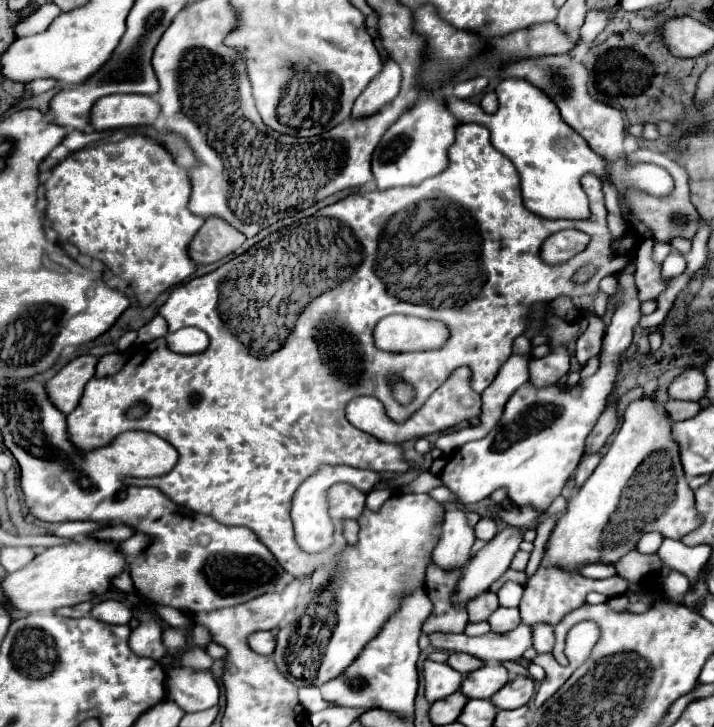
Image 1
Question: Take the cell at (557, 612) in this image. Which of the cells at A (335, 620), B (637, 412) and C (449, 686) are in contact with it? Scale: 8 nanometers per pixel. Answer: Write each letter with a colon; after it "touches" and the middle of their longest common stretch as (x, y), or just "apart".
A: apart
B: touches (560, 568)
C: apart

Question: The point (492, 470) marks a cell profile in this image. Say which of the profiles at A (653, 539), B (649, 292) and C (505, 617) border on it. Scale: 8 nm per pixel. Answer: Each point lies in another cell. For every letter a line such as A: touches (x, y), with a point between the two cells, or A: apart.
A: apart
B: touches (637, 288)
C: apart

